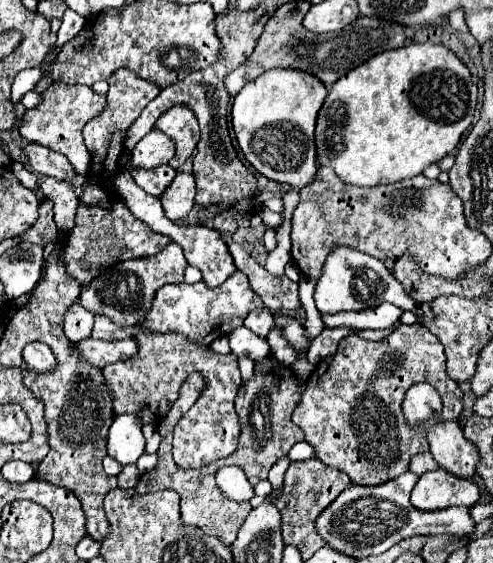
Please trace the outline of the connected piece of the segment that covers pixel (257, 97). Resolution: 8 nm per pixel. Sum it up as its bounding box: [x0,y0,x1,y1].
[231,68,327,276]

